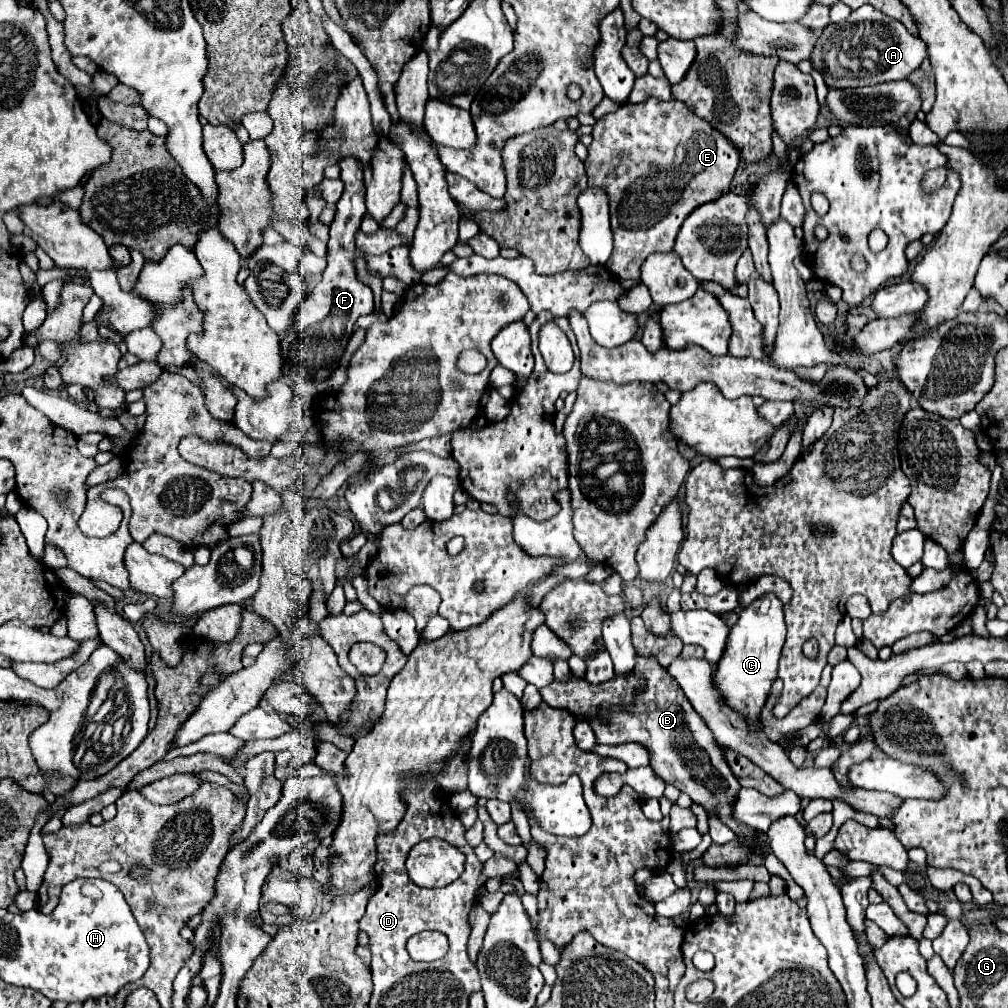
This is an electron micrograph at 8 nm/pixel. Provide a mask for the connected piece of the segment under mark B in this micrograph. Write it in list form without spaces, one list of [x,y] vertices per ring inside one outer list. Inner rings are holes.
[[[637,655],[637,669],[631,677],[615,677],[601,685],[589,685],[585,679],[575,677],[571,677],[569,683],[555,681],[553,685],[541,689],[541,697],[553,709],[567,709],[579,717],[591,719],[591,729],[597,737],[597,743],[621,745],[637,741],[645,745],[651,755],[653,771],[665,783],[677,785],[679,791],[687,793],[707,813],[715,813],[737,835],[741,843],[749,845],[755,855],[767,857],[771,853],[769,847],[759,847],[755,829],[733,819],[733,803],[741,785],[733,777],[729,765],[725,765],[725,757],[721,757],[721,749],[715,743],[713,733],[703,723],[699,713],[691,707],[679,683],[669,675],[665,667],[657,663],[657,659]],[[615,687],[621,687],[617,705]],[[601,719],[605,719],[607,723],[601,723]]]

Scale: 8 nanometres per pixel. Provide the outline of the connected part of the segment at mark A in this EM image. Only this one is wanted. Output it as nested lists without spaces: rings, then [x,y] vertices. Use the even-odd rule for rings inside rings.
[[[863,5],[855,9],[847,21],[825,27],[813,51],[813,67],[821,73],[825,67],[825,77],[839,77],[839,87],[847,89],[907,79],[921,67],[927,55],[927,45],[919,37],[911,35],[903,23],[883,15],[871,5]],[[879,25],[883,25],[883,31],[877,29]],[[885,27],[889,27],[889,31]]]

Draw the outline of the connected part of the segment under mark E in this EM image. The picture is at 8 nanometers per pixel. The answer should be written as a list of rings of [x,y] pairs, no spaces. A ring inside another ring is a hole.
[[[649,97],[643,103],[623,103],[617,111],[601,117],[593,127],[593,143],[589,145],[585,171],[589,185],[605,185],[605,191],[609,193],[613,231],[613,253],[607,261],[609,271],[625,279],[639,277],[639,269],[647,255],[671,251],[683,221],[693,209],[729,193],[739,161],[741,155],[737,147],[677,99],[661,101]]]

